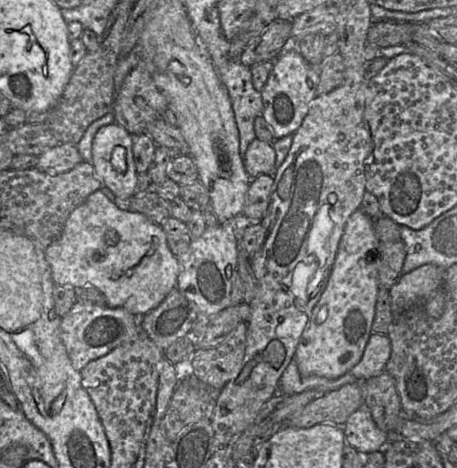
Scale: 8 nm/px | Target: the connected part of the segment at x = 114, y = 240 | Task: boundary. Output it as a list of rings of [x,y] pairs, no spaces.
[[[100,190],[90,194],[66,220],[60,236],[45,249],[55,285],[71,288],[95,287],[107,299],[107,307],[123,308],[135,317],[142,317],[156,308],[176,287],[180,264],[167,244],[160,225],[144,214],[119,209]]]

